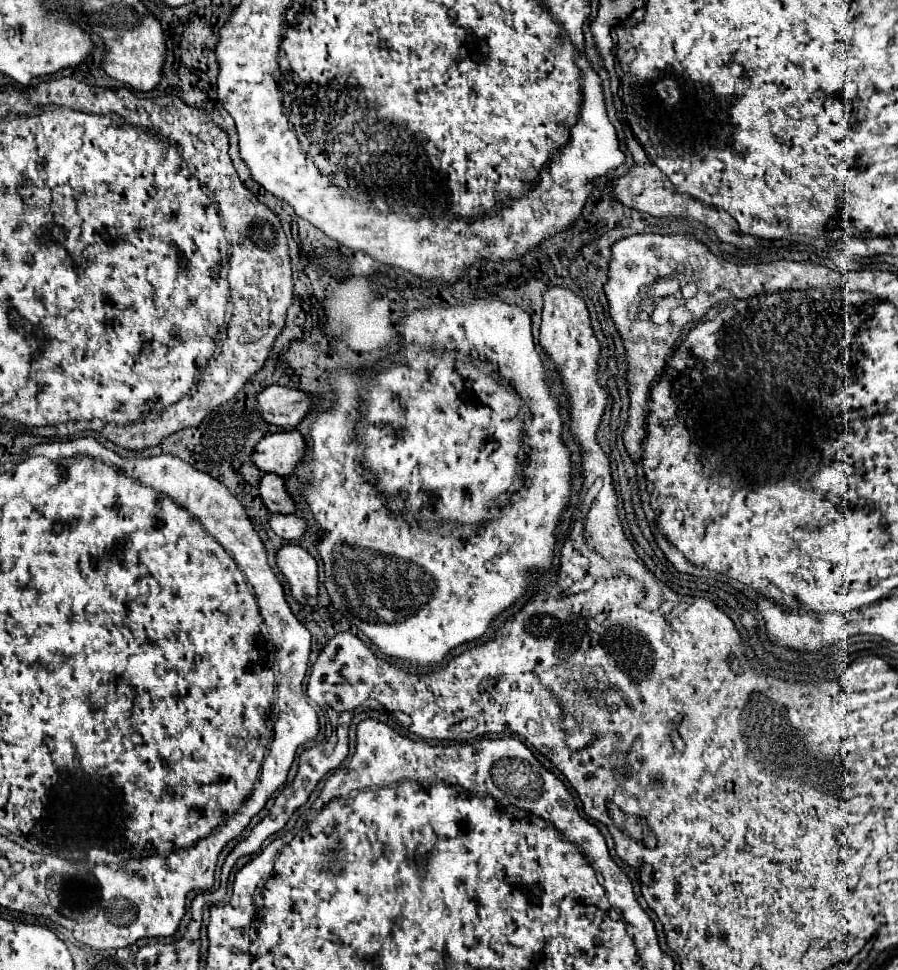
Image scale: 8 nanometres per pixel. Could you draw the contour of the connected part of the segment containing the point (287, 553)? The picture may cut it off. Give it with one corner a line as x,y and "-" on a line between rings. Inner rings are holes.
283,545
277,567
291,585
291,595
307,607
317,605
317,561
299,545

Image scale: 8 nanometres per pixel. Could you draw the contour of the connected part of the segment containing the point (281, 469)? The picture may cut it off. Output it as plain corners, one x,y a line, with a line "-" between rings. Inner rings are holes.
281,431
267,435
253,451
253,463
263,473
275,473
287,477
295,471
305,455
305,439
299,431

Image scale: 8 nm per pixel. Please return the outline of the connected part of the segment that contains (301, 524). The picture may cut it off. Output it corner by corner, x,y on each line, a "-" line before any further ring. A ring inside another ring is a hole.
269,515
269,525
279,537
289,541
301,541
307,531
307,521
297,515

